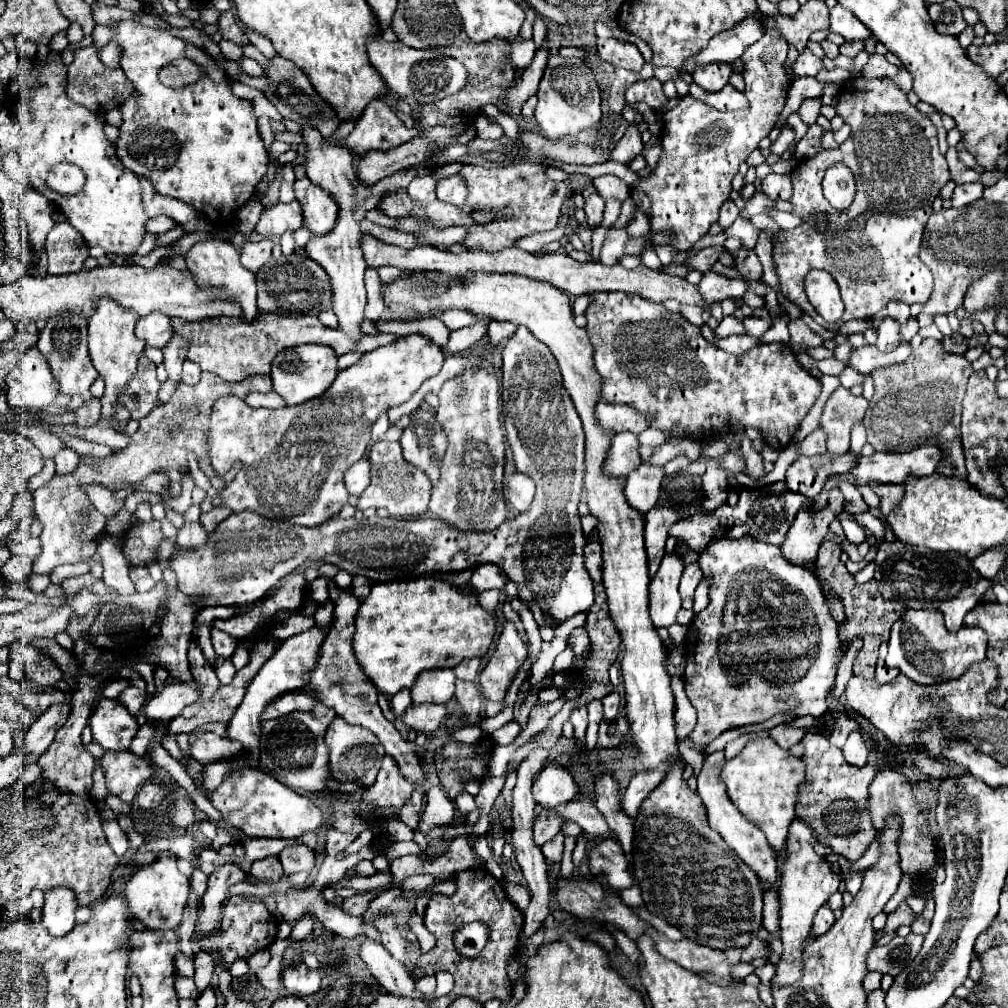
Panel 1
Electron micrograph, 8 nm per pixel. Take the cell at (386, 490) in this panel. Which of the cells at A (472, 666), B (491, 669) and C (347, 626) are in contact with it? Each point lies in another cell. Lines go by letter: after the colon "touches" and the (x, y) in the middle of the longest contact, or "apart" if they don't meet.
A: apart
B: apart
C: apart

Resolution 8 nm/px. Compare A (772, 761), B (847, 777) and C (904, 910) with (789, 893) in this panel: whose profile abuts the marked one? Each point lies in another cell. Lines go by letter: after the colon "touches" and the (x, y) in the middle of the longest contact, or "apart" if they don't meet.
A: touches (787, 833)
B: touches (810, 825)
C: apart

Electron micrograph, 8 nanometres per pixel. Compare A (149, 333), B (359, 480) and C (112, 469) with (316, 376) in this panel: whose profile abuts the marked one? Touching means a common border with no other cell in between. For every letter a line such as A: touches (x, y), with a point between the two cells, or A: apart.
A: apart
B: apart
C: touches (271, 381)

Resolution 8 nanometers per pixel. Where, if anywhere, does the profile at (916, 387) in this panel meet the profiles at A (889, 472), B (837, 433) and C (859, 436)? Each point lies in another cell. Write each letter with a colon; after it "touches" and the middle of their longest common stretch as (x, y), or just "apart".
A: touches (914, 448)
B: touches (866, 411)
C: touches (865, 431)

